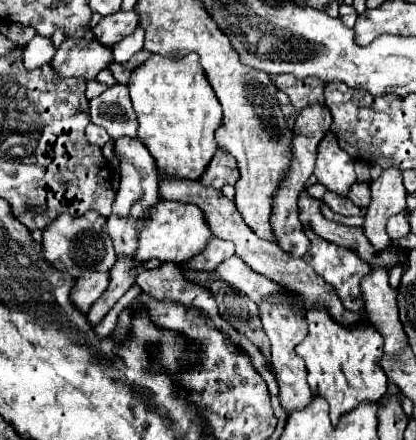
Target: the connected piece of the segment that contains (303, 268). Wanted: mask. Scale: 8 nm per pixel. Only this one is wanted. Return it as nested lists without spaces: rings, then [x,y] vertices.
[[[163,176],[159,178],[159,190],[161,190],[161,198],[165,198],[165,200],[179,200],[179,202],[199,206],[203,210],[205,218],[207,218],[207,224],[211,226],[211,230],[217,238],[231,240],[235,244],[235,254],[239,258],[243,258],[243,262],[247,262],[247,266],[251,266],[255,272],[265,274],[267,278],[271,278],[279,286],[287,286],[287,290],[299,290],[299,294],[303,294],[303,298],[307,298],[307,308],[311,308],[313,304],[327,306],[329,312],[333,314],[333,318],[341,324],[347,324],[347,326],[367,318],[365,312],[347,310],[341,304],[335,290],[311,266],[307,266],[307,262],[303,258],[295,258],[295,256],[287,254],[285,250],[281,250],[279,246],[275,246],[273,242],[263,242],[261,238],[257,238],[255,232],[241,218],[239,210],[235,208],[235,202],[229,200],[227,196],[223,196],[221,190],[205,188],[197,180],[169,180],[169,178],[163,178]]]

